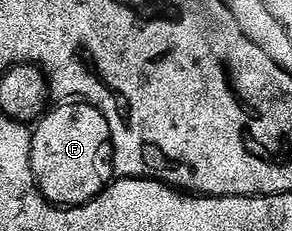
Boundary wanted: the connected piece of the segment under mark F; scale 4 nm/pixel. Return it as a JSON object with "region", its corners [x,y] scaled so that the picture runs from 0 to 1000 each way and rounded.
{"region":[[[291,433],[219,437],[192,459],[154,485],[113,554],[106,740],[171,879],[274,892],[342,844],[394,762],[377,541],[336,468]]]}

